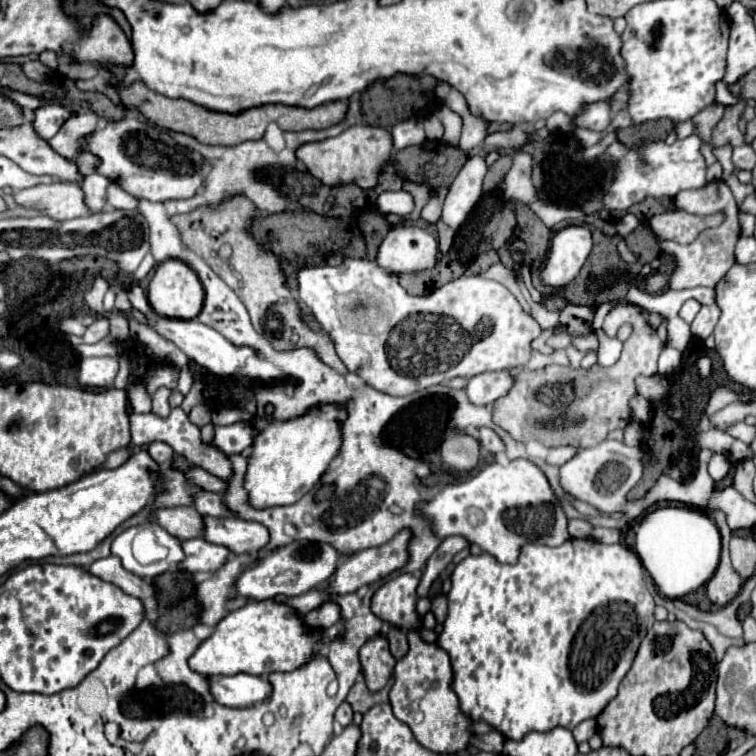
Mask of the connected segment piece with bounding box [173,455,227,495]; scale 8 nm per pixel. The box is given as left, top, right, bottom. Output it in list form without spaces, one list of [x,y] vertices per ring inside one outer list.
[[[175,455],[173,463],[175,463],[175,467],[183,469],[183,471],[187,473],[187,477],[189,477],[193,483],[197,483],[201,489],[205,489],[205,491],[213,491],[213,493],[219,493],[219,495],[227,493],[227,483],[225,483],[225,481],[213,477],[211,473],[207,473],[207,471],[201,469],[201,467],[195,467],[195,465],[187,463],[181,455]]]

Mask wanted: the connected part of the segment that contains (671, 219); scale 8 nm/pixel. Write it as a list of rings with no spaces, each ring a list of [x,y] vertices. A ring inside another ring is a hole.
[[[681,209],[665,211],[661,215],[653,215],[649,219],[649,225],[657,237],[673,239],[677,243],[691,243],[703,229],[719,225],[719,215],[715,217],[697,217],[691,213],[685,213]]]

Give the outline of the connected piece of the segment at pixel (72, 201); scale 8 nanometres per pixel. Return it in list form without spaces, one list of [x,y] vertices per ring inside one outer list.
[[[79,183],[37,185],[17,191],[15,201],[25,207],[37,207],[43,215],[49,215],[57,221],[75,219],[89,213],[89,209],[85,209],[85,193],[81,193]]]

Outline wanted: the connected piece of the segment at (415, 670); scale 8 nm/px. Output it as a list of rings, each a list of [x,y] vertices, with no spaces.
[[[409,631],[409,653],[395,665],[395,683],[389,693],[393,713],[399,721],[407,723],[415,739],[429,751],[451,755],[467,749],[471,741],[471,719],[459,707],[453,691],[453,669],[449,655],[439,647],[425,643],[417,631]]]

